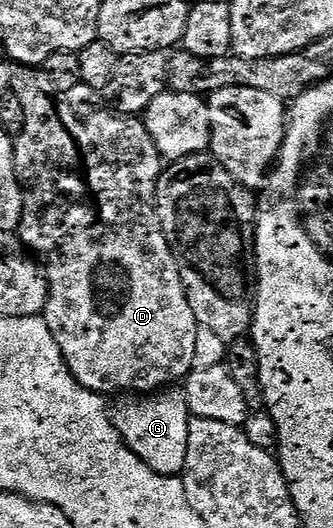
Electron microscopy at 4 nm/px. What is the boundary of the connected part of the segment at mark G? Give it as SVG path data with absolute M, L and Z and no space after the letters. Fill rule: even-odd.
M177 390L164 394L129 394L121 398L126 400L119 401L111 408L111 419L115 430L121 435L121 441L160 476L177 476L180 473L189 437L189 407L185 404L184 395L180 391L173 391Z

